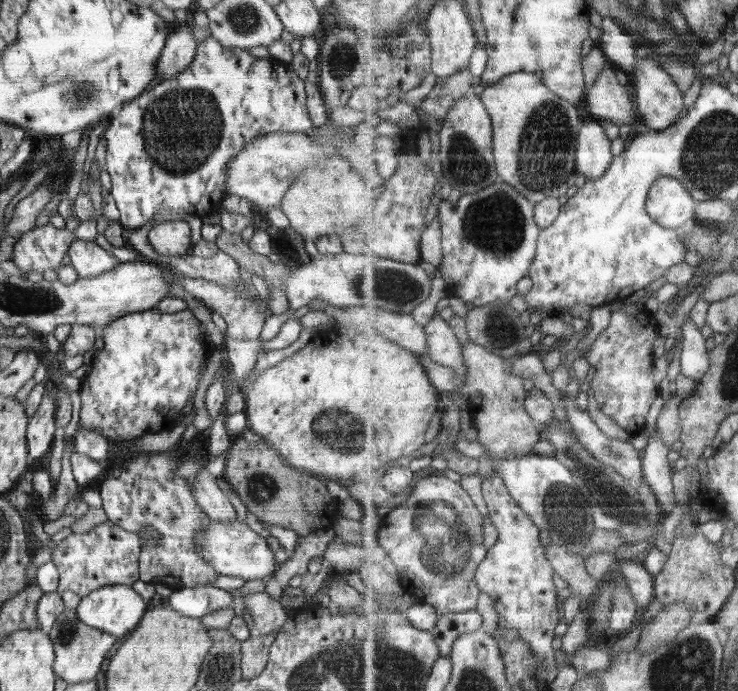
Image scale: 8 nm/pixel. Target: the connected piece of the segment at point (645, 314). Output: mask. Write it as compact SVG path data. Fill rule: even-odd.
M626 304L613 312L610 326L592 344L589 353L590 364L597 368L592 388L601 410L634 433L645 428L652 406L661 394L654 376L654 344L660 338L660 326L645 304Z

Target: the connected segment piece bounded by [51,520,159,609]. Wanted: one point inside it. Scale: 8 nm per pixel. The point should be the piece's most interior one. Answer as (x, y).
(106, 555)

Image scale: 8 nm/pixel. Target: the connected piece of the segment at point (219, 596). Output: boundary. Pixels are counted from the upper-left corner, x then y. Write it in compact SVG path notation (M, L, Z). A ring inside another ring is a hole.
M194 586L194 588L173 589L169 606L181 615L202 618L206 614L234 606L230 591L213 586Z

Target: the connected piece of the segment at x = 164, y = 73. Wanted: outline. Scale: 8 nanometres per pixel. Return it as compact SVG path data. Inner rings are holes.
M175 28L167 37L165 46L160 52L160 57L156 62L154 79L169 80L174 79L178 74L190 65L190 62L195 58L197 42L192 35L191 28L180 30Z

